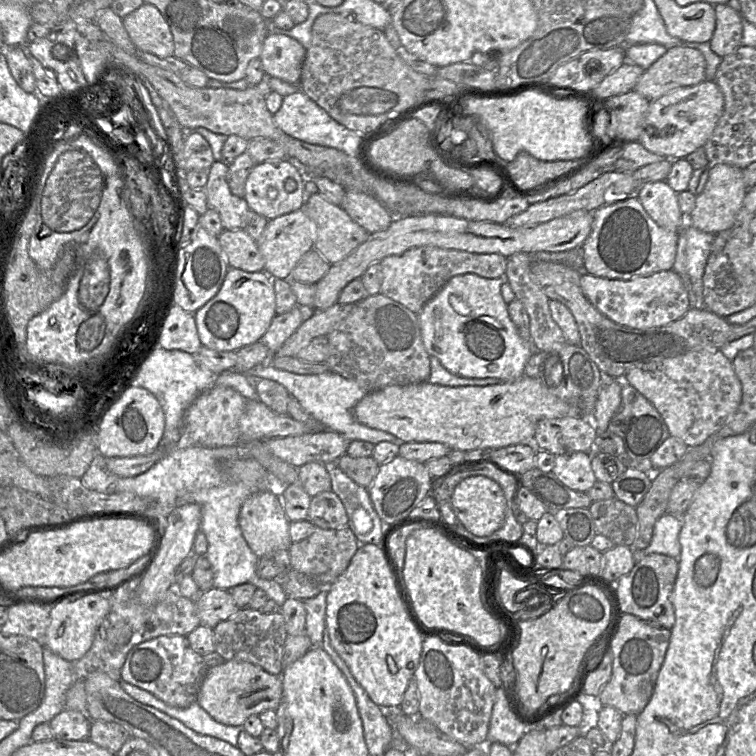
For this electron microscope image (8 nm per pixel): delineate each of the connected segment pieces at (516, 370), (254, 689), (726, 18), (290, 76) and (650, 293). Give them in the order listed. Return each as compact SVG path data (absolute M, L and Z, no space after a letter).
M473 273L457 275L442 286L418 313L422 341L427 353L436 357L454 375L464 378L497 378L514 381L524 375L525 365L534 353L531 341L523 340L508 314L501 294L504 279L488 279Z
M230 660L207 669L196 702L217 722L228 726L242 726L252 715L279 707L283 692L281 676L272 675L262 668L244 661Z
M716 4L714 9L716 27L710 40L710 47L715 54L723 58L741 46L742 17L728 4Z
M269 34L260 53L265 74L299 86L307 50L296 39L282 34Z
M672 269L628 280L586 273L580 277L580 287L584 296L600 313L619 325L634 329L665 326L683 317L690 308L686 284Z

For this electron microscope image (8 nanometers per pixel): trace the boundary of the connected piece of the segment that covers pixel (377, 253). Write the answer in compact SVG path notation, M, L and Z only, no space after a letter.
M577 210L534 227L520 228L438 214L394 217L388 228L369 234L366 241L346 258L330 265L328 272L316 284L311 311L323 311L337 303L338 296L344 287L352 280L361 278L371 264L380 263L385 257L400 255L414 247L434 246L477 254L497 253L506 258L517 252L561 252L582 246L590 234L592 222L593 212L586 210Z

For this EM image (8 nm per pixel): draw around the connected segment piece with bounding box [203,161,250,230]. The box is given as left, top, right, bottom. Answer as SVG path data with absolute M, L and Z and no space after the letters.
M214 161L208 170L208 180L203 188L207 204L220 216L224 230L245 230L246 214L250 210L244 198L233 195L227 182L229 164Z

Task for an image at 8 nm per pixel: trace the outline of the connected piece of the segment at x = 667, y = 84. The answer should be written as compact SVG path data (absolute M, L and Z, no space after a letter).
M675 46L643 72L633 90L653 101L676 88L705 81L705 68L706 61L700 50Z

